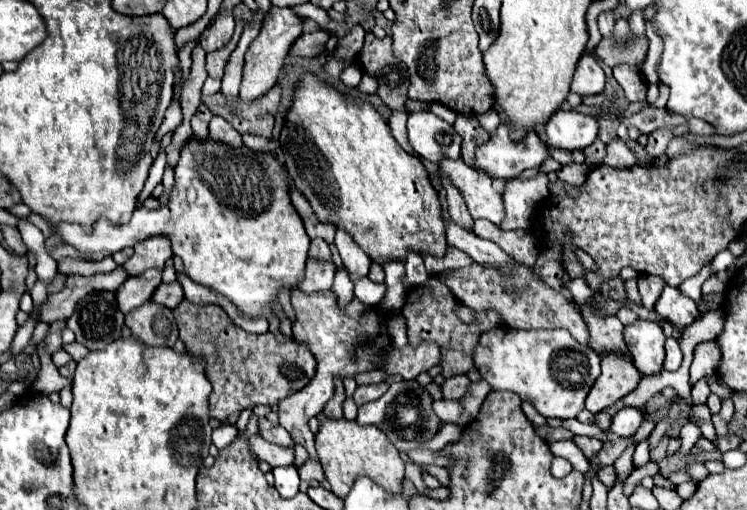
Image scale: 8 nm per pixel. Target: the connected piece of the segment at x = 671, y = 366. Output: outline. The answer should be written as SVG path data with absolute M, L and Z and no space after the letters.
M669 338L667 344L665 344L665 350L667 350L667 356L665 356L663 368L665 368L665 370L679 370L681 360L683 360L683 354L681 354L681 348L679 348L677 340Z

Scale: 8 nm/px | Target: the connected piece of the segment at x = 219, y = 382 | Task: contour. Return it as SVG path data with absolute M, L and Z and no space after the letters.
M183 300L173 310L179 324L179 338L193 354L201 354L207 362L207 378L213 384L209 396L211 416L225 420L233 412L255 408L257 404L275 406L279 400L295 394L315 374L315 358L305 344L283 338L281 332L249 334L233 324L227 312L217 304L193 304Z

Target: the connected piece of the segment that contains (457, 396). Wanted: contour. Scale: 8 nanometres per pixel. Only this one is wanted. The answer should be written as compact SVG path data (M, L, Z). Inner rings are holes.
M453 376L441 384L445 400L461 400L469 390L471 380L467 376Z

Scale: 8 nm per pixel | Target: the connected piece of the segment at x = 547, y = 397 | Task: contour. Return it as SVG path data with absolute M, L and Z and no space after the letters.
M505 326L481 334L475 350L475 366L493 390L515 392L523 400L529 400L541 416L559 420L575 418L585 408L585 398L601 374L601 358L589 346L577 342L567 330L513 330Z

